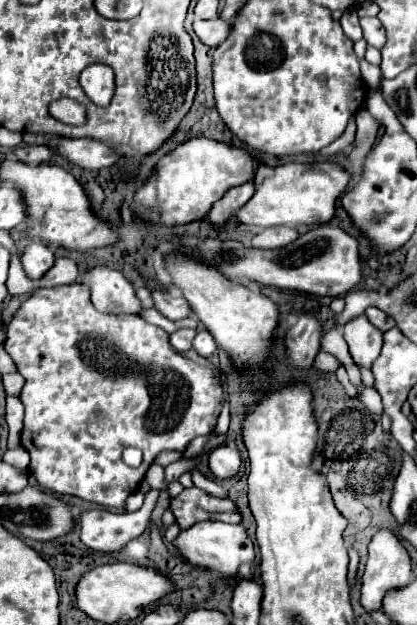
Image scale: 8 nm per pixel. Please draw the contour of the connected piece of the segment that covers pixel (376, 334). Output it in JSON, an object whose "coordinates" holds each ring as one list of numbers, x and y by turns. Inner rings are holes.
{"coordinates":[[359,314,343,326,343,336,349,344,353,362,357,366,371,368,373,360,379,356,383,346,383,332,375,328,365,314]]}

